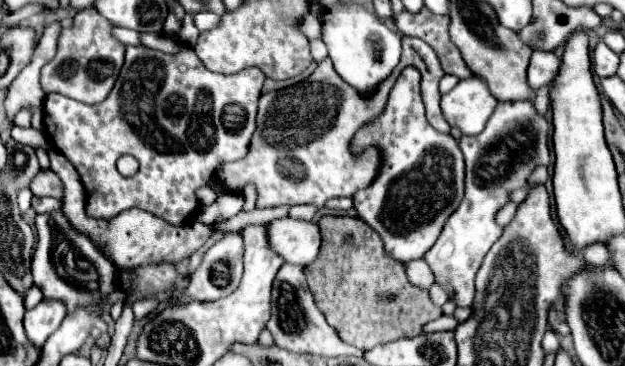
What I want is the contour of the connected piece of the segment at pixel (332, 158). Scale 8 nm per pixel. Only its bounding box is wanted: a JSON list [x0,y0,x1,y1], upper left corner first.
[216,38,450,208]

